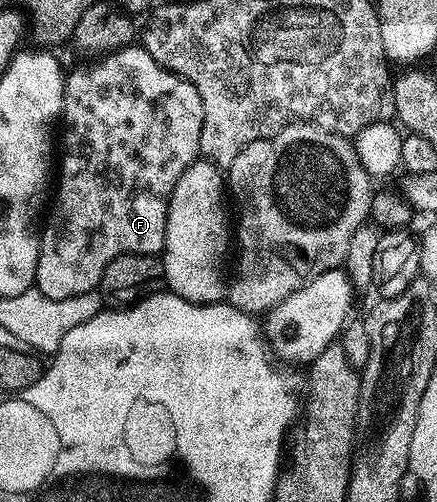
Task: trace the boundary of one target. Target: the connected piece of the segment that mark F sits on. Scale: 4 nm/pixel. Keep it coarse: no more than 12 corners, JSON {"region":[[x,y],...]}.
{"region":[[141,46],[66,76],[36,288],[166,244],[196,86]]}

